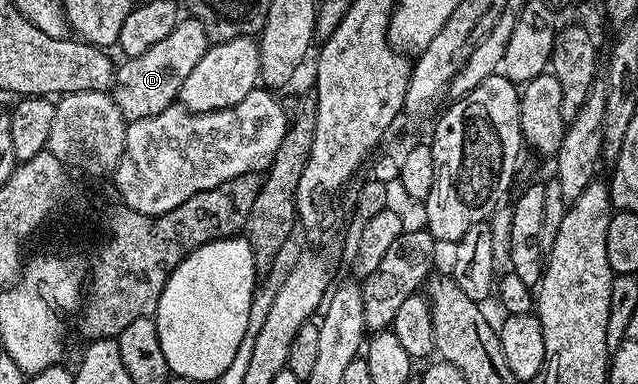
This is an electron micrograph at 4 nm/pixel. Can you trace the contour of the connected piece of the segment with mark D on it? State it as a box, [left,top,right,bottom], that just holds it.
[112,18,207,122]

